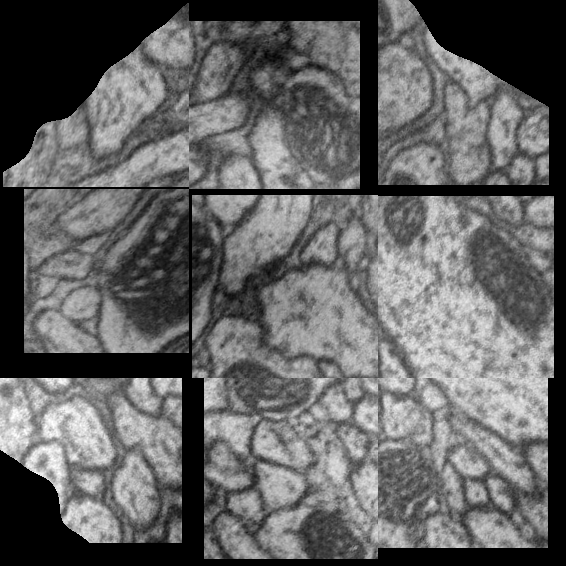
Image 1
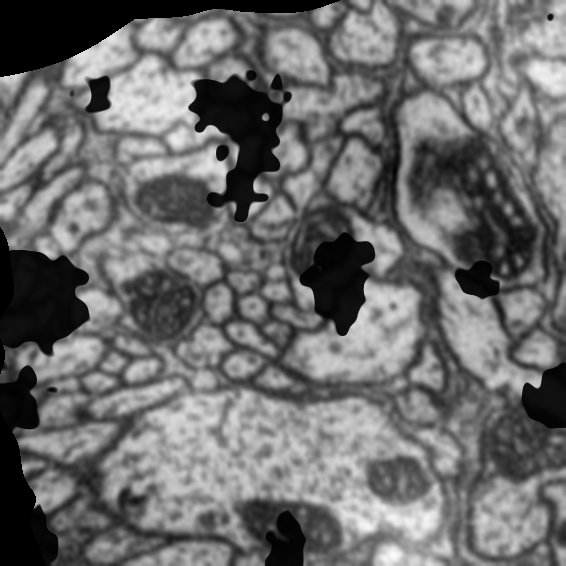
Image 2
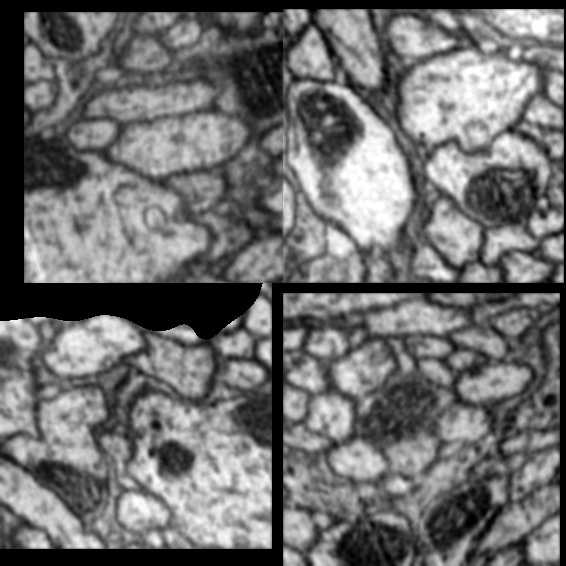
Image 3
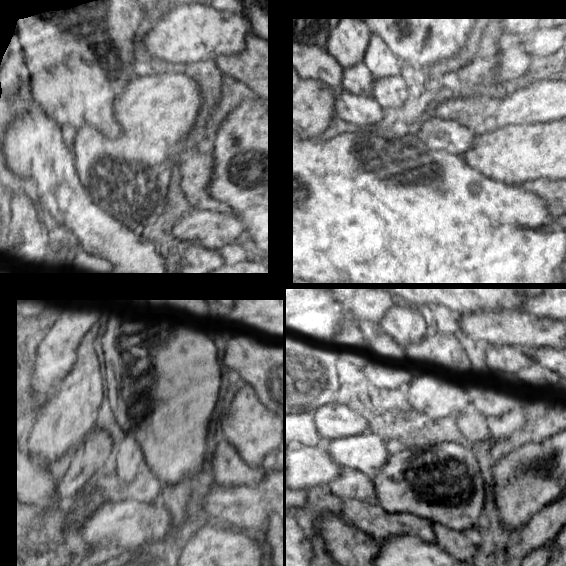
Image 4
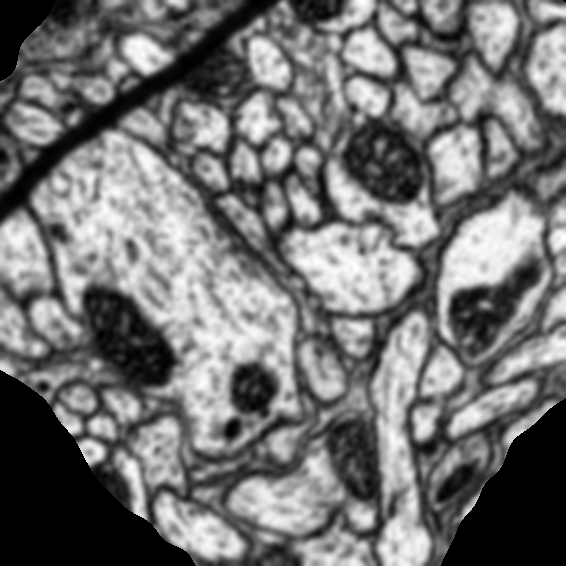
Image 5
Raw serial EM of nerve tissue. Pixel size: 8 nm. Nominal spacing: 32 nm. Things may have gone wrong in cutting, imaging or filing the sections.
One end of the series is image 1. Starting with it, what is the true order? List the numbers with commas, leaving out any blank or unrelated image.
1, 2, 4, 5, 3

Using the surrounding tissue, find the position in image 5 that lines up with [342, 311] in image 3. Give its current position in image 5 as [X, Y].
[182, 180]

